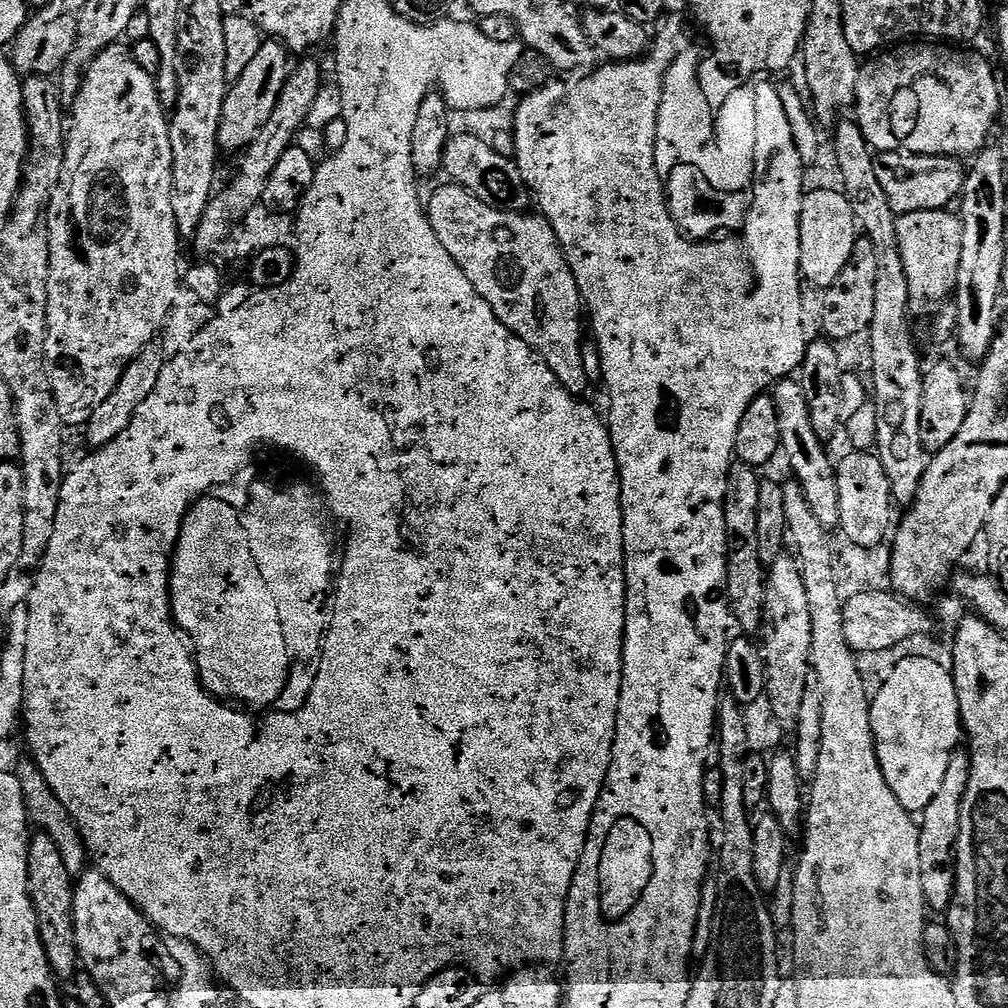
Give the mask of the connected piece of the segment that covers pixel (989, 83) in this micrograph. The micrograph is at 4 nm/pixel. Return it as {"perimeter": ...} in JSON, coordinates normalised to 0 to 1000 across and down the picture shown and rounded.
{"perimeter":[[[955,50],[947,54],[937,54],[933,58],[933,73],[937,71],[935,87],[935,105],[917,103],[913,111],[911,139],[907,139],[909,148],[906,155],[943,155],[945,157],[967,156],[981,142],[980,134],[988,123],[988,114],[992,111],[992,87],[988,84],[988,75],[976,60],[967,60]]]}

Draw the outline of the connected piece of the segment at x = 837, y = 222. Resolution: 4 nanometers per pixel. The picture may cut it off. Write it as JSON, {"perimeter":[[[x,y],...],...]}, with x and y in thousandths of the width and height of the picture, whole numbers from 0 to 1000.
{"perimeter":[[[801,189],[790,210],[793,224],[791,244],[793,246],[793,264],[795,275],[813,286],[827,283],[847,248],[847,234],[851,232],[851,222],[839,196],[829,190]]]}

